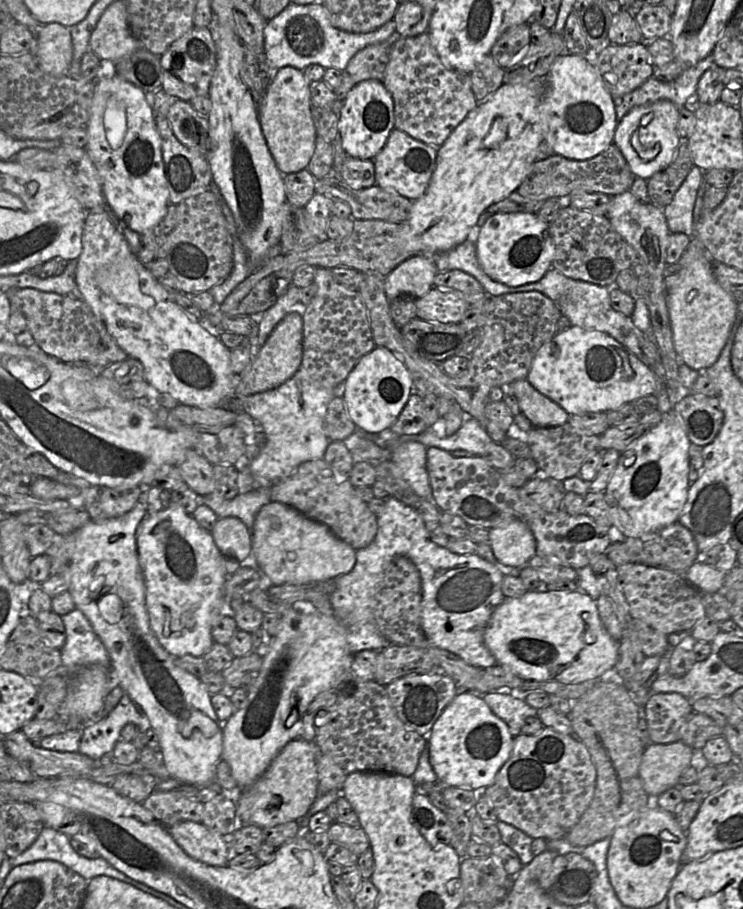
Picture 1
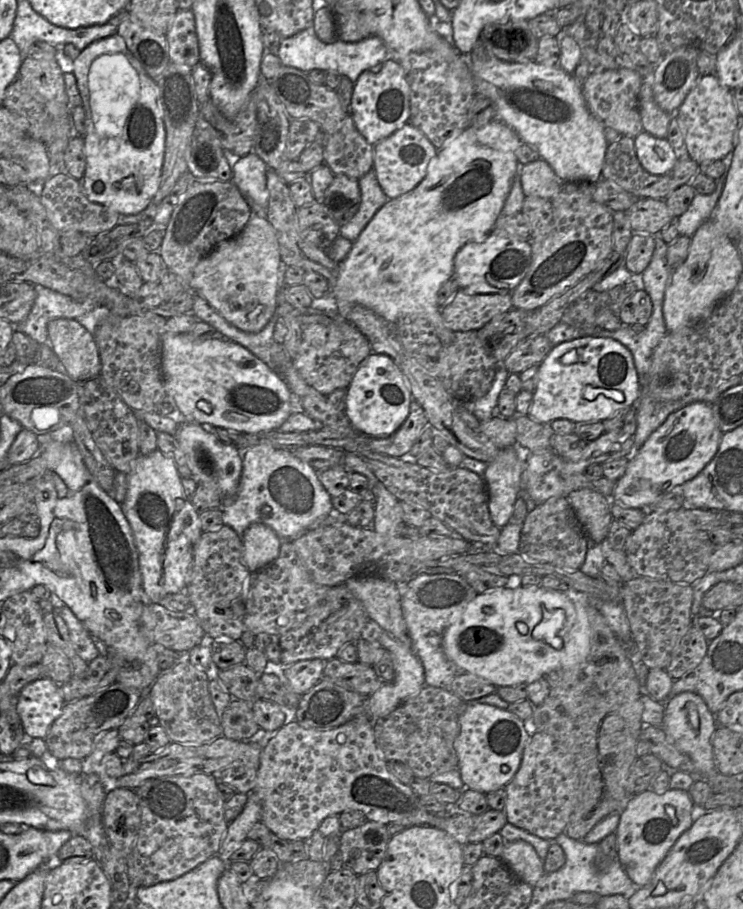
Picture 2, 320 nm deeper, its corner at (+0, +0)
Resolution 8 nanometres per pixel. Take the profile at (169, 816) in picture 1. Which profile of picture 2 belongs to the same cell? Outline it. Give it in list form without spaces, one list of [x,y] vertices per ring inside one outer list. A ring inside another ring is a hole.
[[[215,775],[151,778],[133,790],[137,795],[141,812],[138,839],[127,858],[128,876],[133,892],[139,887],[174,880],[219,853],[228,822],[224,814],[225,801],[218,790],[218,779]]]

